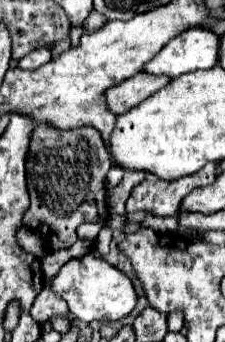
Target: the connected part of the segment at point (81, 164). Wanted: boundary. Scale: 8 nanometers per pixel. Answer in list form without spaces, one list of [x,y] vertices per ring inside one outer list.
[[[40,123],[32,133],[26,159],[26,177],[32,203],[24,213],[24,225],[42,235],[52,251],[72,247],[78,241],[76,229],[80,223],[108,219],[106,173],[110,167],[110,155],[94,127],[58,131],[50,123]]]

